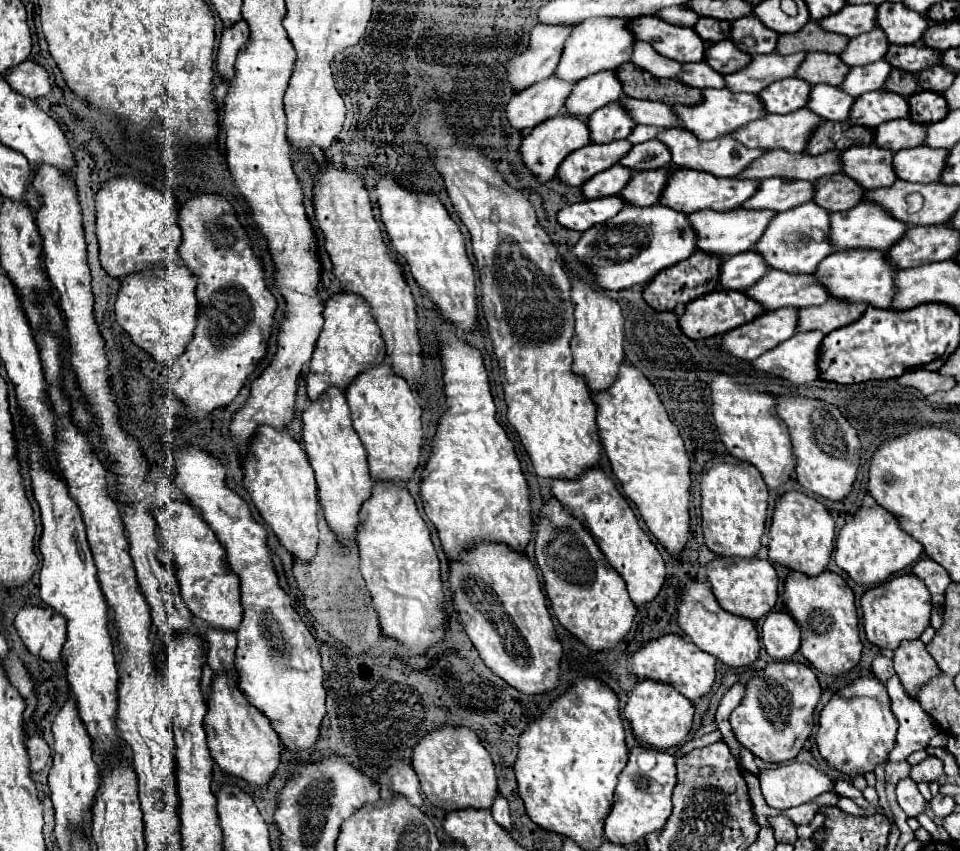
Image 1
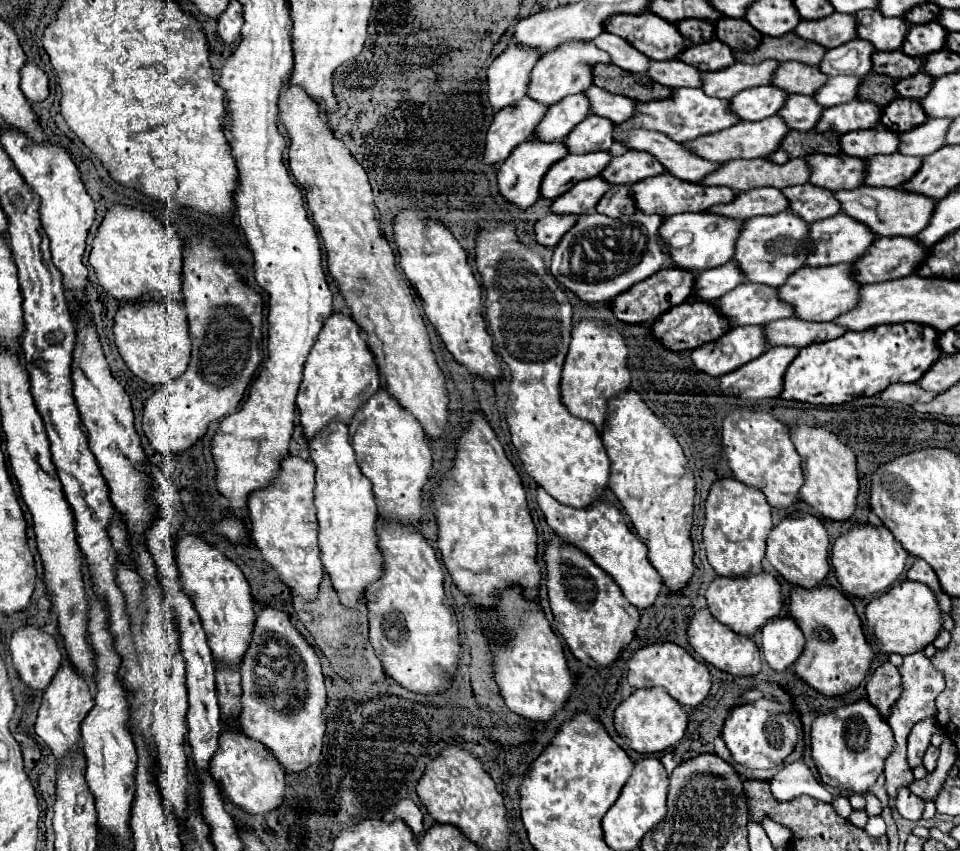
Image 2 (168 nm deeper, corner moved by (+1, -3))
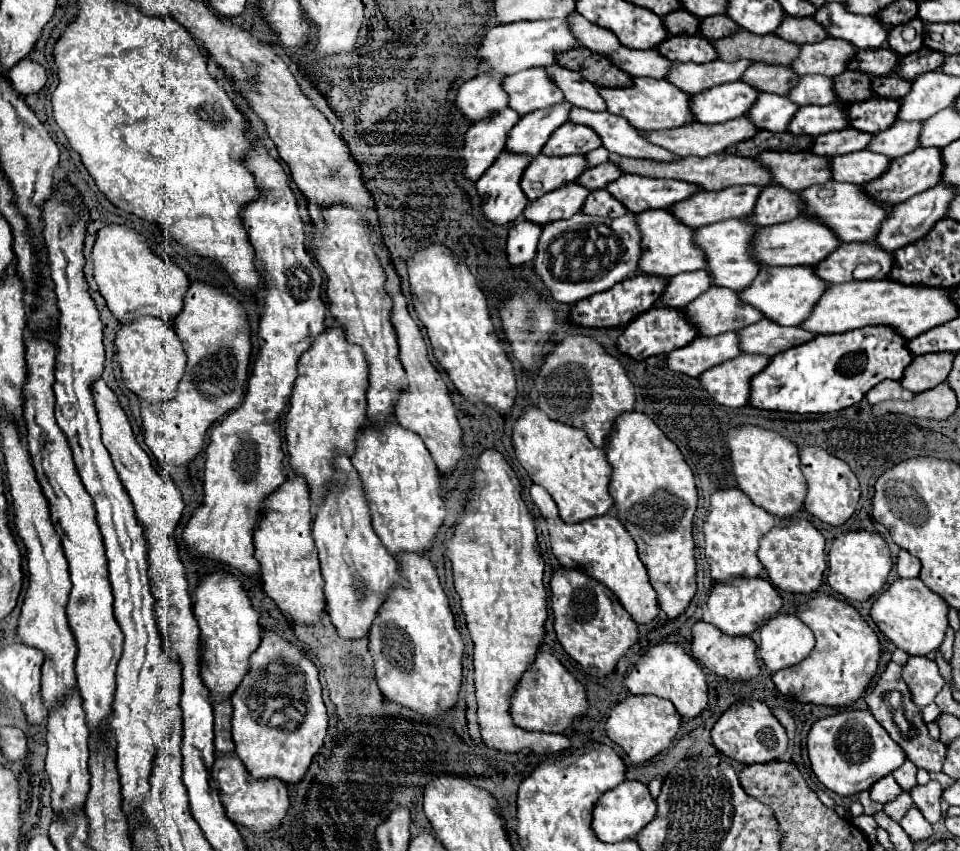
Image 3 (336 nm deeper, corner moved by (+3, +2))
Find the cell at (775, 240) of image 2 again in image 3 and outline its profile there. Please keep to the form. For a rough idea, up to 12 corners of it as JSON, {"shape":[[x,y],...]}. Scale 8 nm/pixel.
{"shape":[[726,219],[696,229],[712,285],[742,291],[758,267],[746,239],[758,227]]}

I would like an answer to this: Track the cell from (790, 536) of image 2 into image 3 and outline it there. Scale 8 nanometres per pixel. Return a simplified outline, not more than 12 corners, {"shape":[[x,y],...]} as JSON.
{"shape":[[808,519],[772,527],[758,559],[774,587],[816,593],[824,537]]}

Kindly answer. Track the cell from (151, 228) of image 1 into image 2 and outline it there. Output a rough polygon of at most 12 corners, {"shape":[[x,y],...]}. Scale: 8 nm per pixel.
{"shape":[[112,206],[92,242],[116,300],[182,300],[182,240]]}

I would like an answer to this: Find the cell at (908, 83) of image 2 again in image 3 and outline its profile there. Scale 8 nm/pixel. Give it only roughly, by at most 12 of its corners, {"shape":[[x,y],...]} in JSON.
{"shape":[[898,75],[872,77],[878,97],[902,99],[912,83]]}

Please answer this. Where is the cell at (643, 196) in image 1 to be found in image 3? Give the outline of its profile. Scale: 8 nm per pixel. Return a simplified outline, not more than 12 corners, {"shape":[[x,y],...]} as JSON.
{"shape":[[606,189],[590,191],[582,213],[622,217],[628,209]]}

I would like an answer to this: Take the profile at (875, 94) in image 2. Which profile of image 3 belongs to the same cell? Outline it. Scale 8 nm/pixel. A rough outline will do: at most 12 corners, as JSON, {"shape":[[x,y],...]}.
{"shape":[[862,71],[834,77],[834,93],[844,103],[874,97]]}

